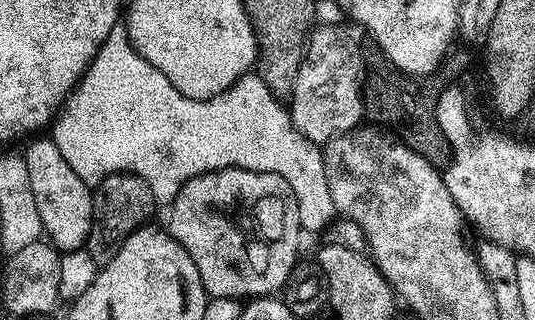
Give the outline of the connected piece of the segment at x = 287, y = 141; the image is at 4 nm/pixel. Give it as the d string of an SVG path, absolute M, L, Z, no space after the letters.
M118 27L111 31L111 35L107 35L103 47L97 52L97 57L89 65L89 69L84 76L81 77L81 82L76 87L75 96L68 102L64 113L60 120L52 126L52 129L54 129L53 132L51 132L51 138L53 142L58 145L59 151L62 152L64 159L67 159L67 163L71 165L75 174L85 178L86 184L90 187L96 187L104 177L110 177L112 173L133 173L139 179L143 179L147 183L147 187L151 187L154 202L161 203L161 201L165 201L165 203L172 203L177 197L177 192L181 190L182 185L184 185L189 178L196 176L199 173L206 173L211 169L219 169L222 167L258 169L264 173L277 173L283 179L287 179L287 183L291 187L291 191L297 200L301 227L306 234L320 234L327 226L329 226L330 222L333 221L335 217L333 200L331 199L331 187L327 183L325 154L322 146L306 139L304 135L293 126L293 119L290 110L286 108L282 102L278 101L275 95L271 95L267 83L263 83L263 79L257 76L256 72L250 71L242 74L242 76L238 78L229 89L224 89L222 93L219 93L214 97L208 97L207 99L193 99L187 95L183 95L171 83L171 79L167 79L167 75L155 71L155 67L151 67L151 63L147 63L141 58L139 54L135 52L132 43L129 41L129 34L125 32L124 28Z

